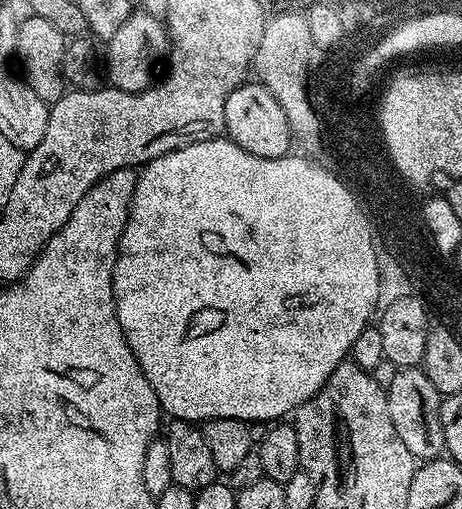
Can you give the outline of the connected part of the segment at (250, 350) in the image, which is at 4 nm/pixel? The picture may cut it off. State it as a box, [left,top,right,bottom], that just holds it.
[112,139,376,423]

